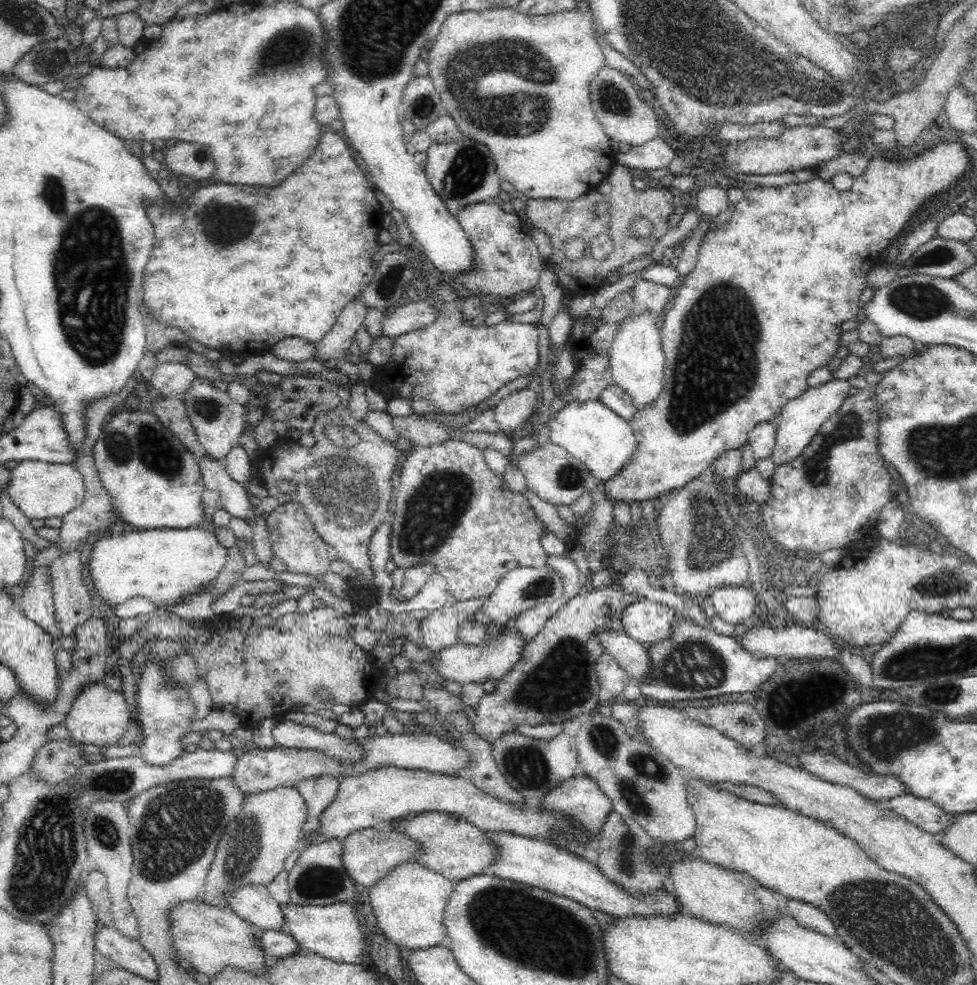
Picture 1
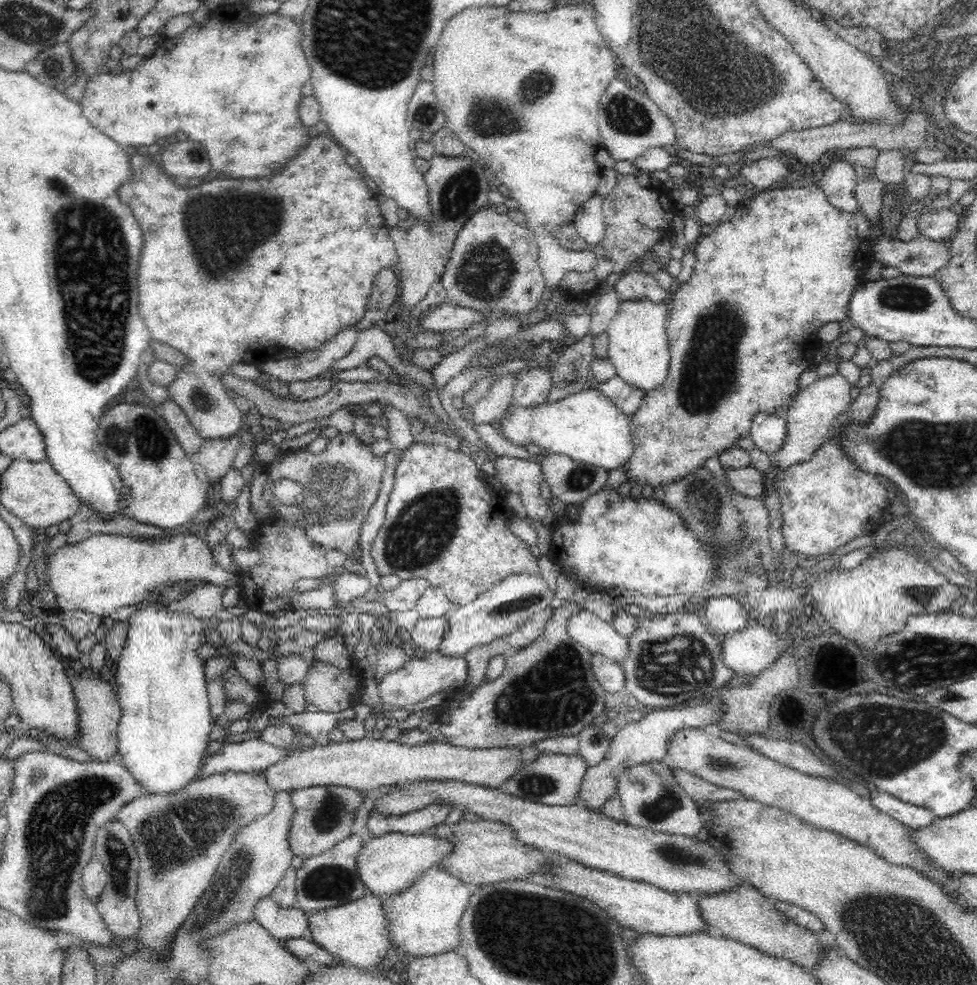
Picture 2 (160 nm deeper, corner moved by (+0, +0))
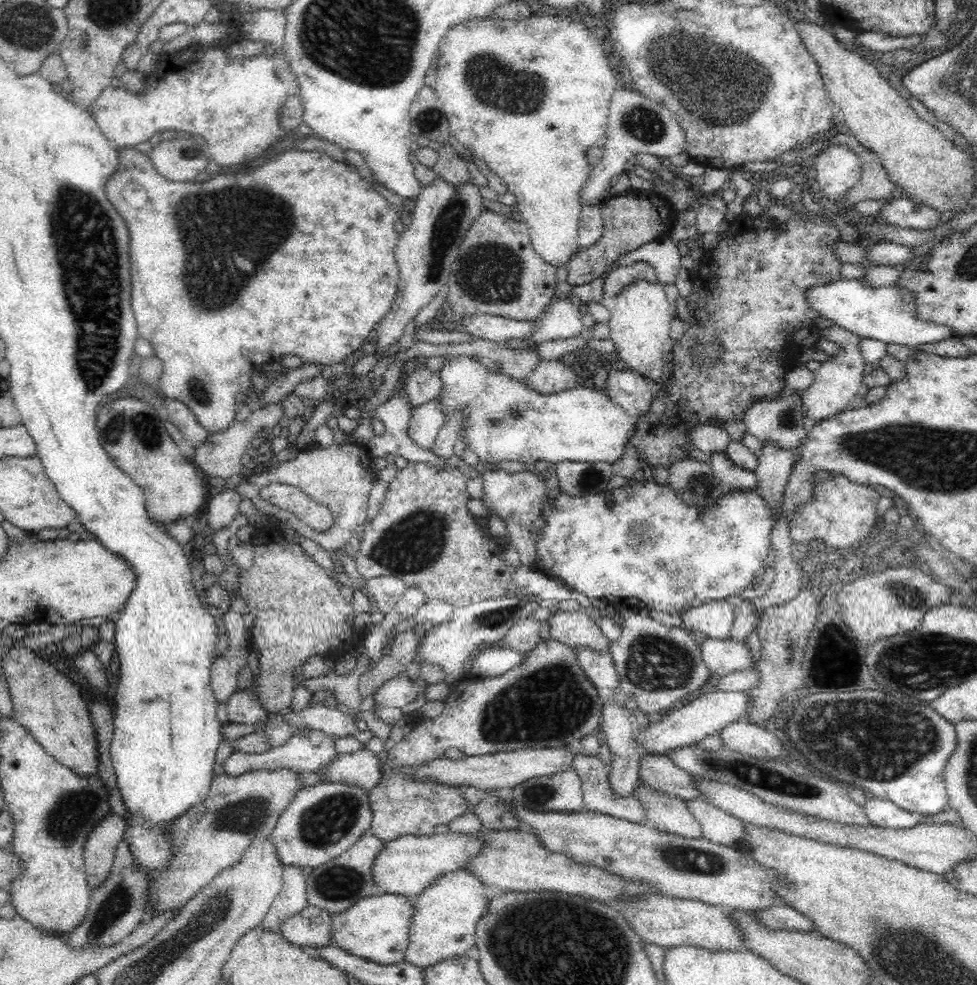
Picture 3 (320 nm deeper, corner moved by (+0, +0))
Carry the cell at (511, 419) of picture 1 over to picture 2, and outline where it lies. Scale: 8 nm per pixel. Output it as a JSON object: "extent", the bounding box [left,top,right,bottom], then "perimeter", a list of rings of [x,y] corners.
{"extent":[512,367,552,406],"perimeter":[[[546,367],[529,368],[519,373],[513,390],[512,402],[517,406],[536,406],[545,402],[552,390],[550,370]]]}

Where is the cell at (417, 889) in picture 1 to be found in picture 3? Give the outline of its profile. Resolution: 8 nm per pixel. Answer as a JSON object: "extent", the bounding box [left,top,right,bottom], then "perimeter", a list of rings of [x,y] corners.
{"extent":[405,868,491,969],"perimeter":[[[466,868],[449,872],[429,884],[413,899],[414,920],[409,928],[405,961],[423,969],[476,947],[476,923],[488,916],[491,900],[486,886]]]}

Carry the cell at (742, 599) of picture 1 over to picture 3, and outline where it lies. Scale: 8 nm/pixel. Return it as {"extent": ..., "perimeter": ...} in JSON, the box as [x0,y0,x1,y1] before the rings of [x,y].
{"extent":[679,599,734,640],"perimeter":[[[726,599],[709,601],[702,606],[695,605],[679,616],[683,628],[698,638],[726,640],[733,626],[734,606]]]}

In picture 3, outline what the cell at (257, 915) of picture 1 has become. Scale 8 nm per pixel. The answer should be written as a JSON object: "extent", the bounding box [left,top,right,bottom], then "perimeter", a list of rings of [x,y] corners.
{"extent":[281,906,333,951],"perimeter":[[[308,906],[298,916],[281,924],[281,935],[292,944],[313,951],[333,944],[332,915],[324,909]]]}

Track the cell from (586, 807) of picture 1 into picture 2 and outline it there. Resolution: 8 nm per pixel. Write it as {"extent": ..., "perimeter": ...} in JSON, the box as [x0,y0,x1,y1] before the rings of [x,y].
{"extent":[579,697,724,811],"perimeter":[[[720,697],[714,700],[702,700],[688,703],[678,709],[658,709],[645,711],[639,721],[629,721],[617,732],[599,764],[588,766],[587,774],[582,781],[579,796],[581,804],[601,811],[602,806],[616,792],[620,776],[634,766],[650,762],[667,761],[667,748],[676,732],[688,729],[704,729],[706,726],[718,724],[724,711],[724,702]]]}

